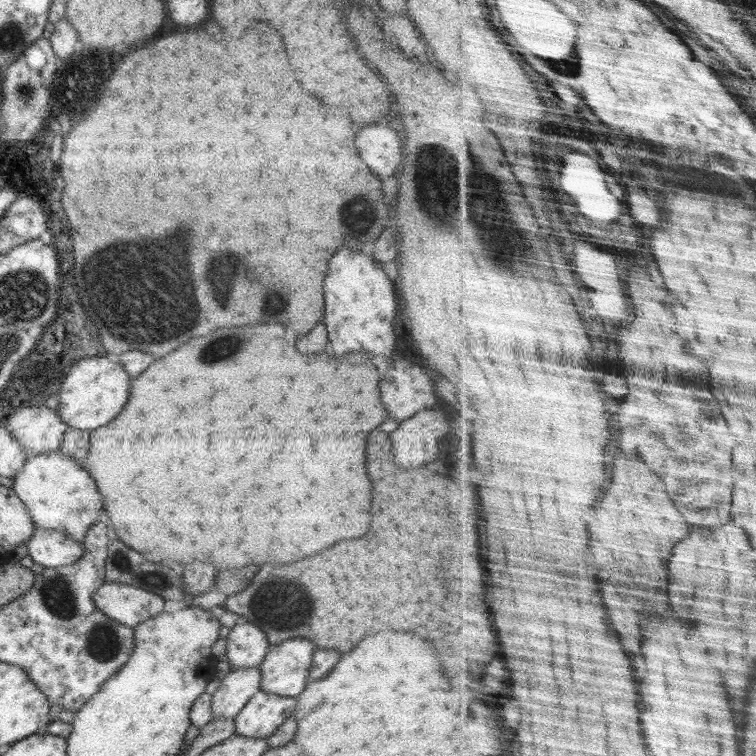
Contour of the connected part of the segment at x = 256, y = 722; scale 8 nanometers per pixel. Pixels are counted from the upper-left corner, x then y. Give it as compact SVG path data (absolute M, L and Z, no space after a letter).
M258 691L235 716L235 734L248 738L264 738L276 732L294 712L295 697Z

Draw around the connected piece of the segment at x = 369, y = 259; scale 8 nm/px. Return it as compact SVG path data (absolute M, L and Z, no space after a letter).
M340 247L335 252L328 264L328 270L324 278L324 316L328 340L332 342L334 354L344 356L346 352L354 350L366 350L372 354L386 354L390 356L396 346L396 334L394 334L394 318L398 312L398 297L396 296L395 281L392 281L382 263L374 261L374 255L364 254L362 251L350 247Z

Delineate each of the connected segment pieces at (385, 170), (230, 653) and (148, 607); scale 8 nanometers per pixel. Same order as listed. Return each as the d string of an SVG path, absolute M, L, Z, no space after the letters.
M364 126L356 138L358 152L374 175L388 178L400 166L402 138L388 126Z
M248 624L232 627L227 636L226 655L232 669L258 667L271 646L262 628Z
M110 582L96 590L92 602L110 619L134 629L142 621L160 614L165 599L147 589Z

